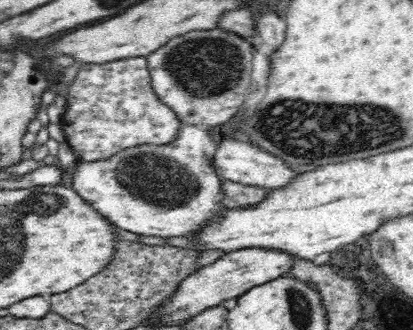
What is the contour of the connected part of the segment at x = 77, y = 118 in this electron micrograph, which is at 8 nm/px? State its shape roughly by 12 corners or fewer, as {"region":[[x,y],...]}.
{"region":[[146,56],[84,64],[61,120],[77,162],[169,145]]}

